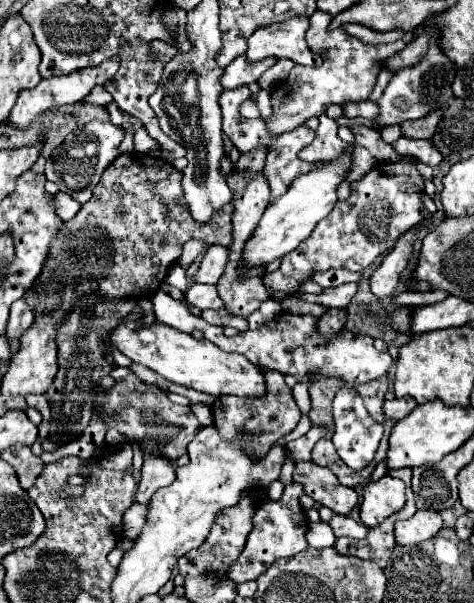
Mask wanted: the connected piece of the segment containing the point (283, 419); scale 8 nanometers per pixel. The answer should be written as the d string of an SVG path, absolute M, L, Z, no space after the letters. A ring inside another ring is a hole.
M265 371L265 379L269 383L269 395L265 395L265 399L237 399L231 395L221 395L211 405L213 425L219 429L221 437L233 439L239 431L249 433L249 439L243 443L243 451L255 461L265 457L269 447L273 447L279 437L291 433L301 419L301 411L297 411L295 399L283 381L283 375L277 375L277 371Z

